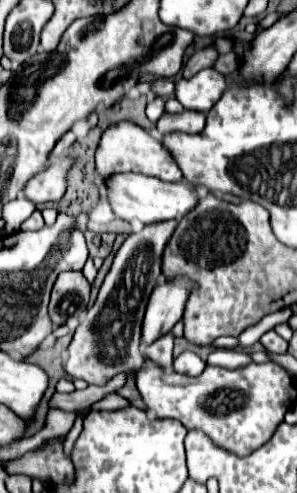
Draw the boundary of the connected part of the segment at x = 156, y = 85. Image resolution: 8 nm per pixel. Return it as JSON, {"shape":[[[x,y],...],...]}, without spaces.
{"shape":[[[158,78],[156,82],[152,82],[152,94],[154,96],[172,96],[172,92],[174,92],[174,82],[172,80]]]}

